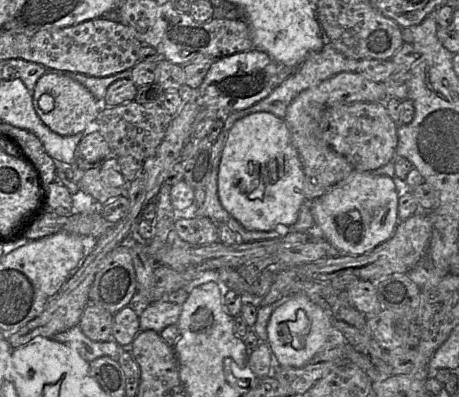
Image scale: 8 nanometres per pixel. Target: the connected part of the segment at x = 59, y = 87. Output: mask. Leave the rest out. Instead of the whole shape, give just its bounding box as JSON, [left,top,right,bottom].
[32,73,105,136]

